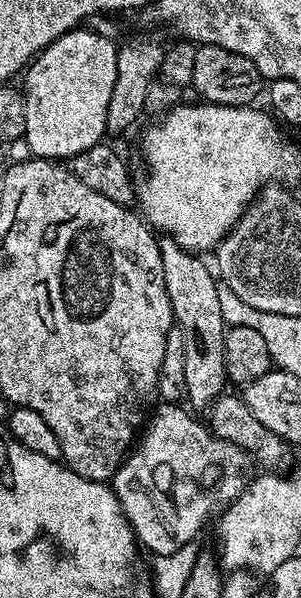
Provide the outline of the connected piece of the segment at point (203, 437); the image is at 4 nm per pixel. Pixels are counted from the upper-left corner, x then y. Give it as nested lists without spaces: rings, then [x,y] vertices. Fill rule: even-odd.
[[[162,402],[160,406],[158,411],[156,408],[148,416],[147,426],[139,442],[132,448],[131,454],[113,474],[111,480],[112,489],[121,502],[127,521],[133,527],[138,544],[144,550],[146,547],[147,550],[154,551],[154,556],[157,557],[175,553],[183,549],[183,545],[194,542],[198,538],[196,535],[204,529],[205,522],[213,514],[216,516],[230,503],[234,503],[246,489],[245,470],[248,469],[249,463],[251,464],[245,449],[213,435],[202,420],[200,423],[199,420],[192,419],[184,406],[181,408],[177,403],[166,402]]]

